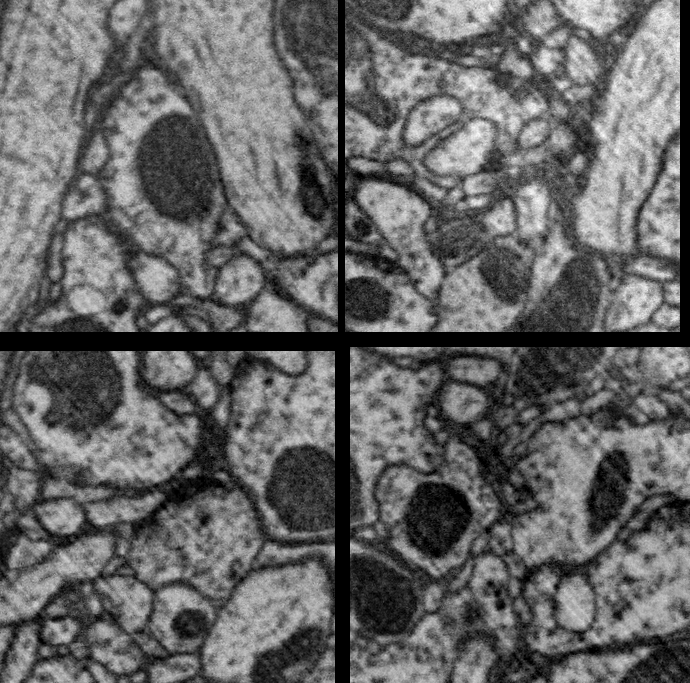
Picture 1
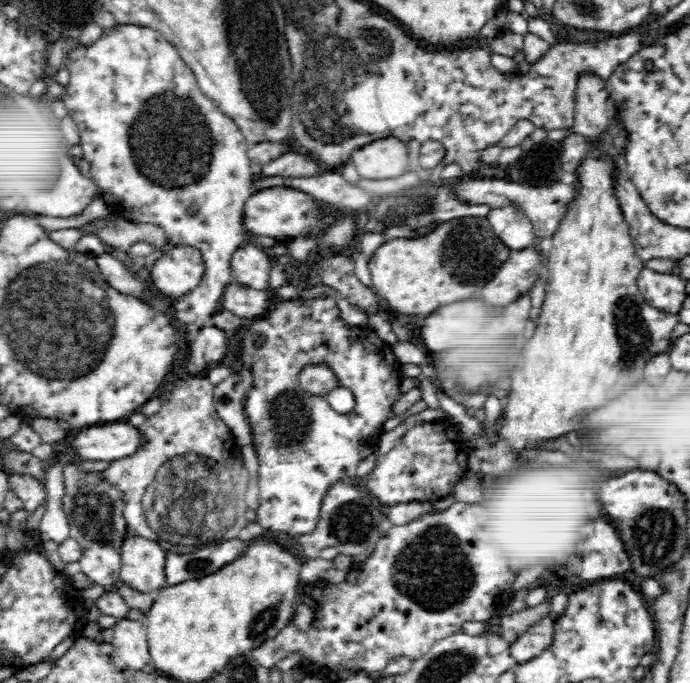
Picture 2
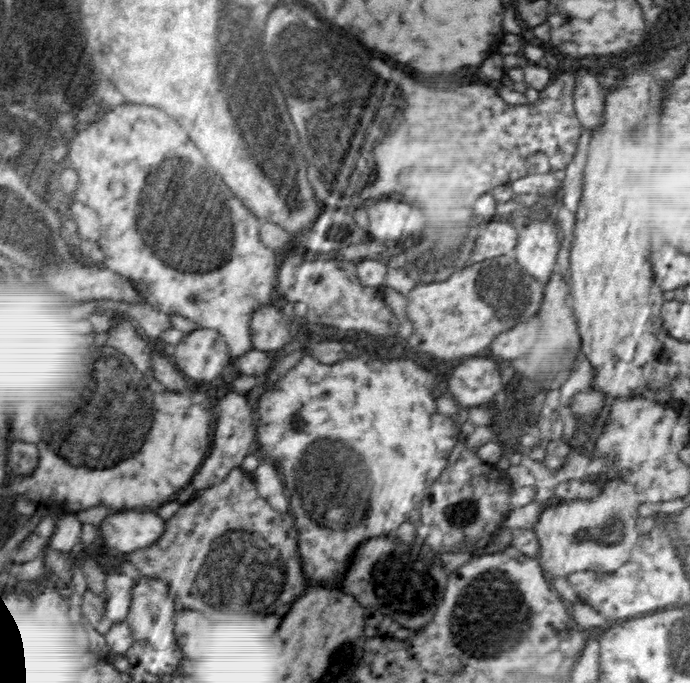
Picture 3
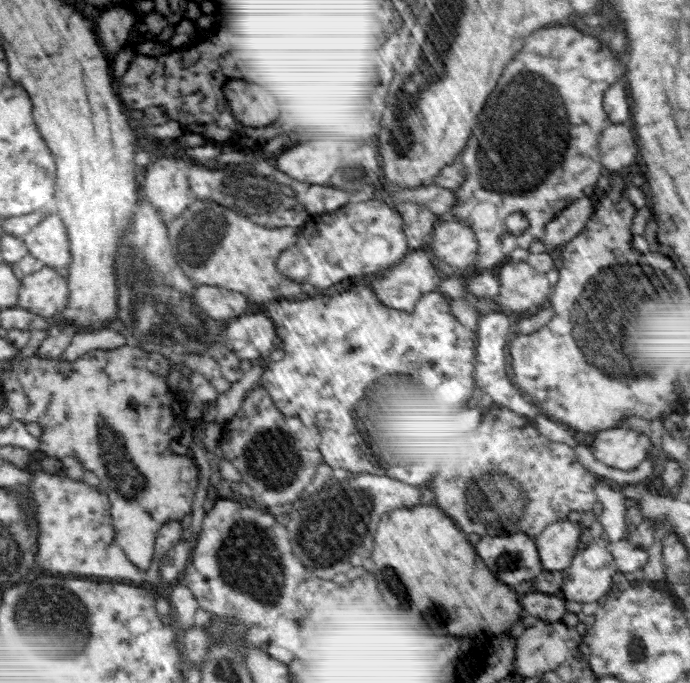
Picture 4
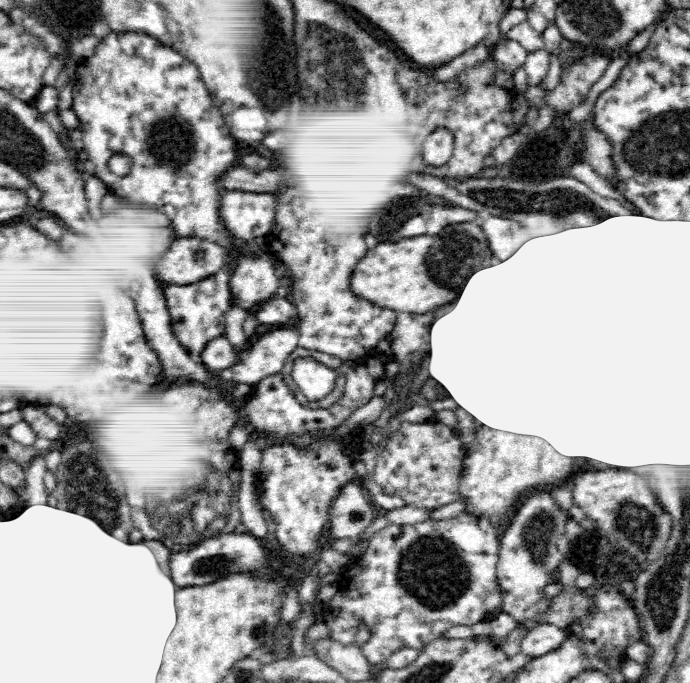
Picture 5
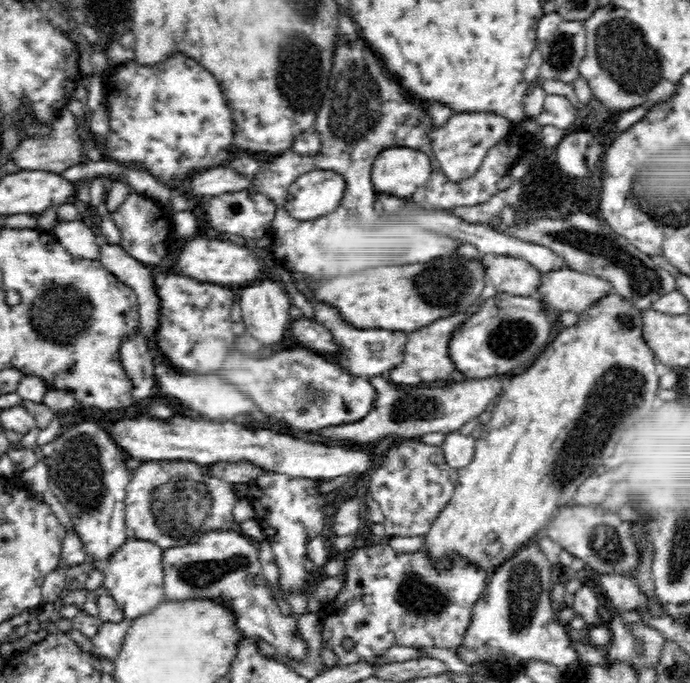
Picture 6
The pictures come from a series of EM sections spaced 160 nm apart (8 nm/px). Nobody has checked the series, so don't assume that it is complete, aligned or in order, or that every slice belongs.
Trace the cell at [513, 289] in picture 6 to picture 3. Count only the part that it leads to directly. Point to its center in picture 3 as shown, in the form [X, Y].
[536, 251]

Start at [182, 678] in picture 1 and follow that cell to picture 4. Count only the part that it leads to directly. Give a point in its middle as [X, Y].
[551, 609]

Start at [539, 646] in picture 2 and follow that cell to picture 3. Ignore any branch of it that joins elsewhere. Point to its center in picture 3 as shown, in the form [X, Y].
[589, 671]

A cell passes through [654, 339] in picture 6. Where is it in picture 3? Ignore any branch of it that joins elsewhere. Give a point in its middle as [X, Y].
[684, 321]

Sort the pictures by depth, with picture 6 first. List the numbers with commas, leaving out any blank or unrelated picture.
6, 5, 2, 3, 4, 1

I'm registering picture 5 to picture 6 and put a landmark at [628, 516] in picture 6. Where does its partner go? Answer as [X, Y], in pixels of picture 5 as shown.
[634, 479]

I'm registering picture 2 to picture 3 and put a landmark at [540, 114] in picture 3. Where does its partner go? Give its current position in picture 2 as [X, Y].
[534, 72]

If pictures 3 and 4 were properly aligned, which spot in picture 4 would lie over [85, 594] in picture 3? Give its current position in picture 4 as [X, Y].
[655, 506]

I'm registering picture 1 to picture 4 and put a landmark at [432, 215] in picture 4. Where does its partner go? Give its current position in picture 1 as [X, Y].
[270, 262]

